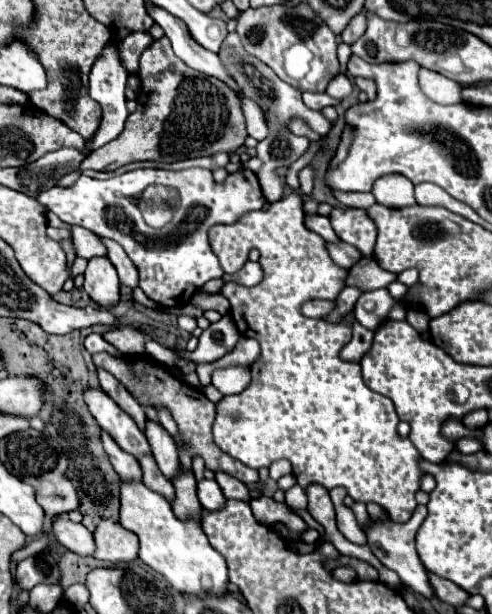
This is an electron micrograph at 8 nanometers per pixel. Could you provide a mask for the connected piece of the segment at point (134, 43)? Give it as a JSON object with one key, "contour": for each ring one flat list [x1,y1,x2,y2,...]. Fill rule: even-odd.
{"contour":[[133,32,129,34,125,40,119,42,121,48,121,62,125,64,125,70,129,74,137,72,137,64,139,64,139,56,141,52,153,42,153,38,147,32]]}

